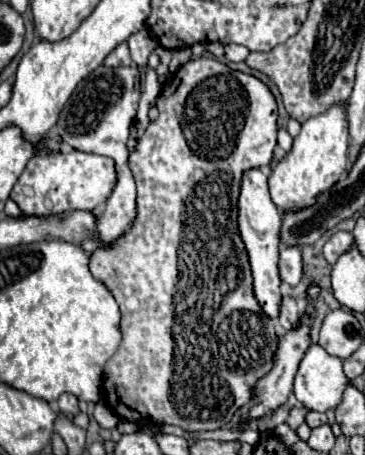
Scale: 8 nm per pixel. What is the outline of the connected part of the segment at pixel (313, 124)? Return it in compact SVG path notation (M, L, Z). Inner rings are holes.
M333 104L323 114L303 122L299 136L293 138L291 150L277 162L269 176L269 192L279 210L297 210L315 204L317 194L329 190L347 170L349 124L347 106Z

